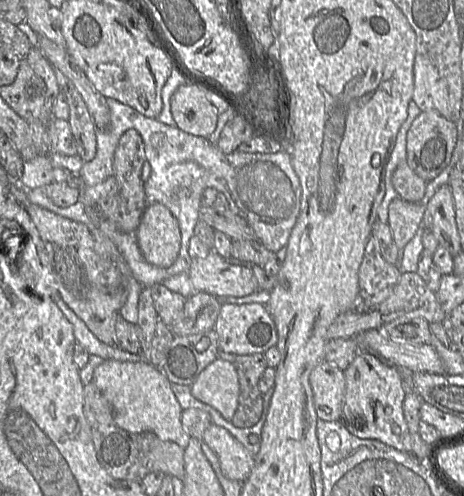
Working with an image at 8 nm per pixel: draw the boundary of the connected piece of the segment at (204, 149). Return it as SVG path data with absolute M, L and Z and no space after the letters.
M107 98L106 104L110 122L107 127L97 130L96 155L92 160L84 162L80 170L84 184L94 186L113 175L113 158L119 139L125 131L134 129L142 137L146 162L150 166L150 174L145 182L147 204L163 204L171 211L179 225L179 254L173 265L167 268L154 266L144 259L135 233L118 230L113 221L95 225L116 245L132 275L143 287L161 284L171 276L187 273L192 261L188 244L200 220L201 195L208 187L215 188L226 196L230 210L247 221L266 249L276 253L287 245L300 213L302 195L300 180L287 150L282 149L275 153L246 153L236 149L225 154L208 138L186 133L174 125L146 117L113 98Z

